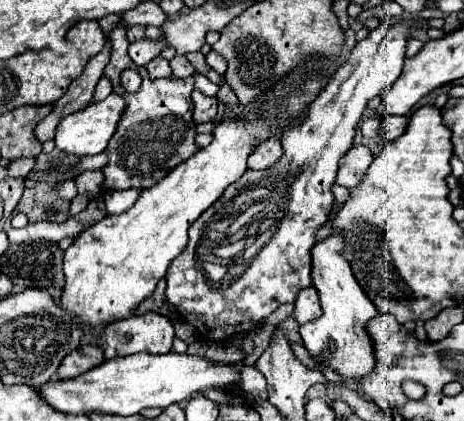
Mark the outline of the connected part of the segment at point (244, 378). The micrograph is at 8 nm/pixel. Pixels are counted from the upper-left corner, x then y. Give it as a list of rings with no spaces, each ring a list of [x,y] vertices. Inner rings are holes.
[[[243,364],[243,370],[239,370],[239,382],[241,382],[241,388],[247,394],[251,394],[253,398],[267,400],[267,384],[265,384],[265,378],[263,378],[263,374],[255,366]]]

